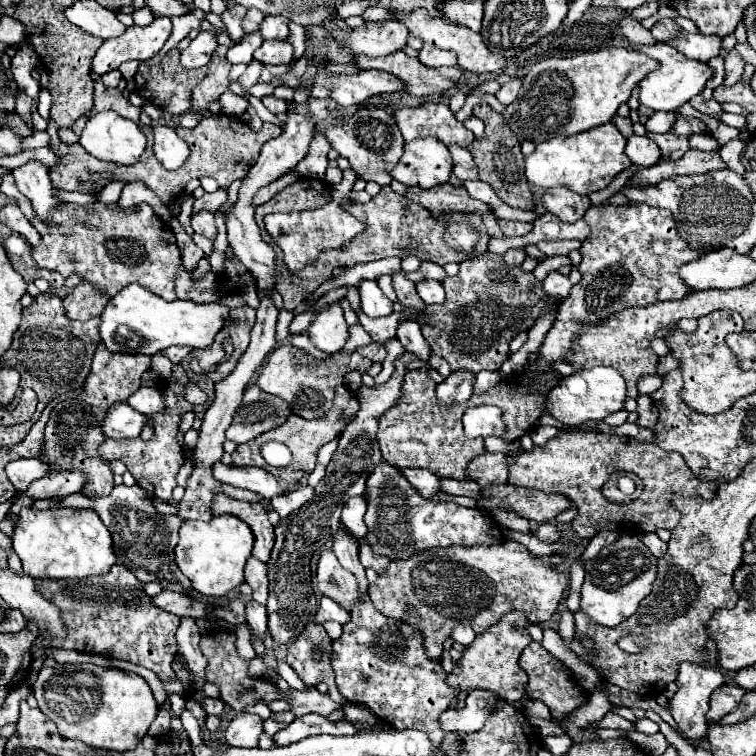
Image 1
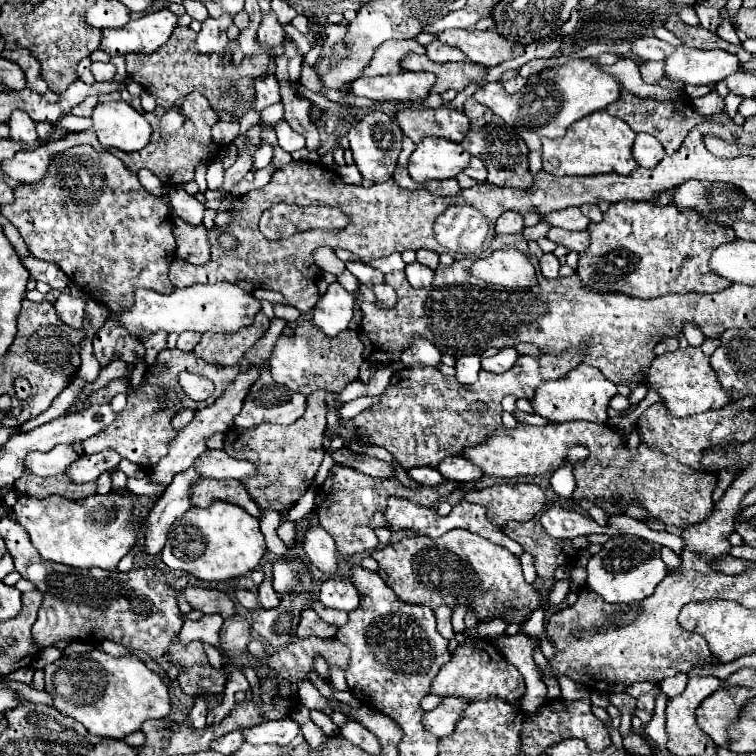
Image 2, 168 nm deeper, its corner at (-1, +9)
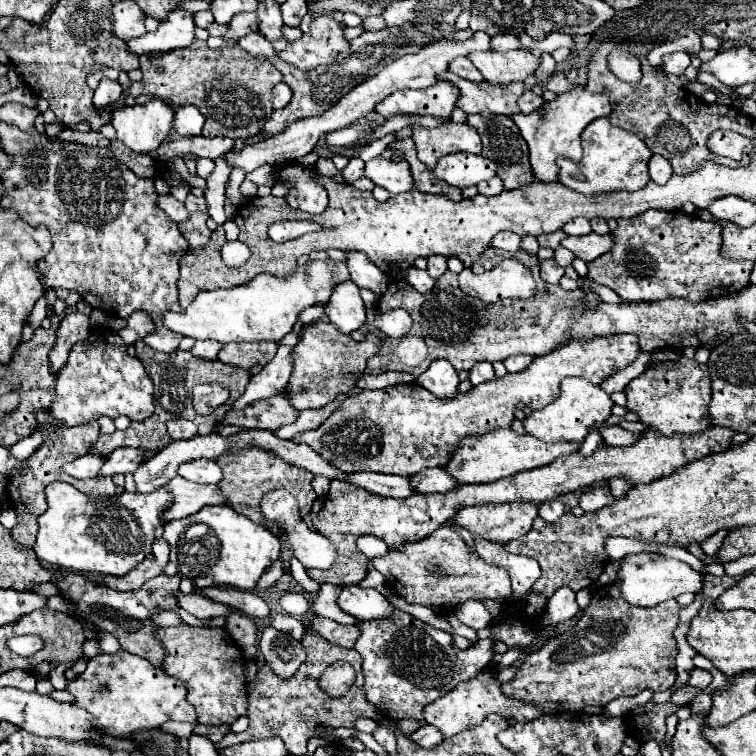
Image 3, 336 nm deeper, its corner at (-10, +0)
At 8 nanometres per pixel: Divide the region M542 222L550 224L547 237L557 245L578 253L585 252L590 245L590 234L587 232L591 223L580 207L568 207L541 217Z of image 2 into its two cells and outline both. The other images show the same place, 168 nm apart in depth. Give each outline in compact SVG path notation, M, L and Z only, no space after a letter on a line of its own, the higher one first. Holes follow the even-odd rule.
M568 207L557 210L541 217L542 222L550 224L550 227L558 227L564 230L584 231L591 223L587 216L580 211L580 207Z
M551 227L547 237L557 245L564 246L568 250L578 253L585 252L590 245L590 234L587 230L571 231L558 227Z

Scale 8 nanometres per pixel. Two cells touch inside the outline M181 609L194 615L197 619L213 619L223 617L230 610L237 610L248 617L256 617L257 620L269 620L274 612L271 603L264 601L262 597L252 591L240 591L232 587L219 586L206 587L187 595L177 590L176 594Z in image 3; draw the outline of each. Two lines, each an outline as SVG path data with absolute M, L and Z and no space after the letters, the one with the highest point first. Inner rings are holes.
M212 586L202 589L201 592L204 597L228 605L232 610L237 610L248 617L256 617L257 620L269 620L270 614L274 612L274 609L269 609L269 606L272 607L271 603L264 601L252 591Z
M195 589L194 593L187 595L177 590L176 594L181 609L194 615L197 619L213 619L223 617L230 613L232 607L213 601L202 595L202 592Z

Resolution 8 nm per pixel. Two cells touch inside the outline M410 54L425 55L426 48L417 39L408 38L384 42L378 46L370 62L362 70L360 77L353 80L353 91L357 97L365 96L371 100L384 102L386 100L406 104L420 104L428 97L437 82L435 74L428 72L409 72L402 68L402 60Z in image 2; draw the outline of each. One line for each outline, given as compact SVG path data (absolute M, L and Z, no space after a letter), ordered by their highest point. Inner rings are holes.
M414 38L384 42L374 51L360 77L373 78L405 72L401 63L410 54L425 55L426 48Z
M401 72L398 74L382 75L373 78L359 77L353 80L353 91L357 97L365 96L371 100L384 102L386 100L406 104L420 104L428 97L437 82L435 74L428 72Z

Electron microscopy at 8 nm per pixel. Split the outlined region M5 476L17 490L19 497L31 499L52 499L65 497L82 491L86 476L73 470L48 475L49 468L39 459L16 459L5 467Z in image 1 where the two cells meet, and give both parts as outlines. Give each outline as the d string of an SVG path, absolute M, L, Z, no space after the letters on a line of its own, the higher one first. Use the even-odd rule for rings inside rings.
M16 459L5 467L5 476L13 484L17 492L22 492L36 479L42 479L48 474L49 468L39 459Z
M73 470L60 472L60 474L46 475L42 479L36 479L30 483L22 492L18 492L19 497L30 497L31 499L52 499L53 497L65 497L72 493L82 491L86 483L86 476L81 471Z

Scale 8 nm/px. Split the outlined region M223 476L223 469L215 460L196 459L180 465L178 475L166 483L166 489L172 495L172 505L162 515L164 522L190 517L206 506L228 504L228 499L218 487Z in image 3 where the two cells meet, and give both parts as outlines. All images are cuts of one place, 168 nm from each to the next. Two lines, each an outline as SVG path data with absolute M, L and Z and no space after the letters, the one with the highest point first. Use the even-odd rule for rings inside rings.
M196 459L180 465L178 475L194 483L218 484L223 480L224 473L215 460Z
M177 475L166 483L166 489L172 495L172 505L162 515L164 522L190 517L206 506L228 504L218 484L194 483Z

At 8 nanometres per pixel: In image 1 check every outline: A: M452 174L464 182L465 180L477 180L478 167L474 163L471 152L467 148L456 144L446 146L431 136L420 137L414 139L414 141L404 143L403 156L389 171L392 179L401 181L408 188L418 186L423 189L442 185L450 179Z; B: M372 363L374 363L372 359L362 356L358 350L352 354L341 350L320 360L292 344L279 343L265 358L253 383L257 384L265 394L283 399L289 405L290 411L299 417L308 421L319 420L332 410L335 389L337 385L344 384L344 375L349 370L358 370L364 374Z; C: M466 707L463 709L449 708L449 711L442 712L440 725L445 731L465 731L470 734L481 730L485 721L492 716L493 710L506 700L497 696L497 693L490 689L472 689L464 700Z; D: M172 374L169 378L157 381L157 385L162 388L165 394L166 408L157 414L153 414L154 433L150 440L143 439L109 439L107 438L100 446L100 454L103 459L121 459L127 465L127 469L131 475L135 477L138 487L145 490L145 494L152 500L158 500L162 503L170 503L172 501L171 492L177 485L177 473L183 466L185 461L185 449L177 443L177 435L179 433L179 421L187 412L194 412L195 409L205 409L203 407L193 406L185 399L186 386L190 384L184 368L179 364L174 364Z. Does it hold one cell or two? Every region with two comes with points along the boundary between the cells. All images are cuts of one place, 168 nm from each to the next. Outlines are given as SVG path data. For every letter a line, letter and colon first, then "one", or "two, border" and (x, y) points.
A: two, border (447, 146), (446, 149), (452, 162), (452, 173)
B: one
C: one
D: one

